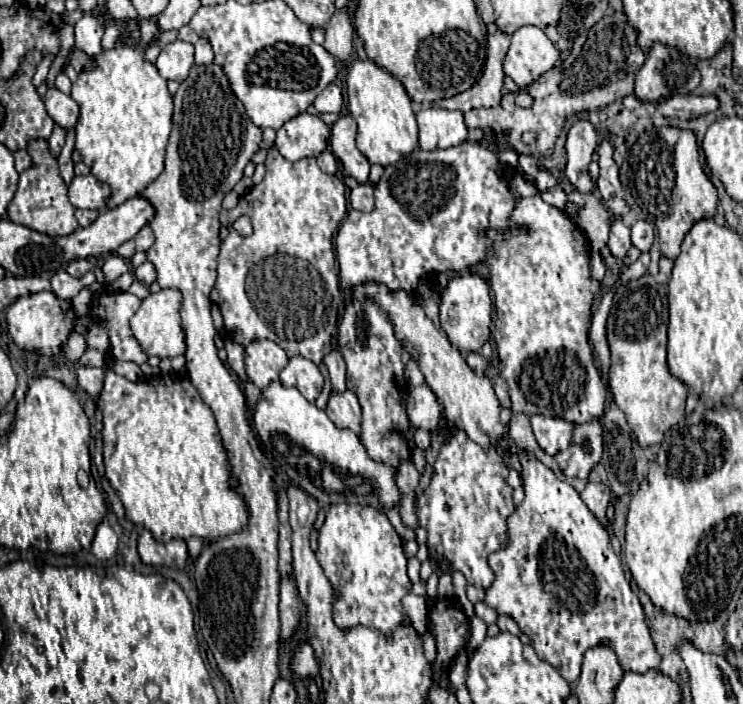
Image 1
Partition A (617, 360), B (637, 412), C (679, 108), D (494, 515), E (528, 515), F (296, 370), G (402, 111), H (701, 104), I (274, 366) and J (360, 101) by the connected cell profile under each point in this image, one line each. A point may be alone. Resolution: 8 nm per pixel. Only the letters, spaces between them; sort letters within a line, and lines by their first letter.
A B
C H
D
E
F
G J
I

